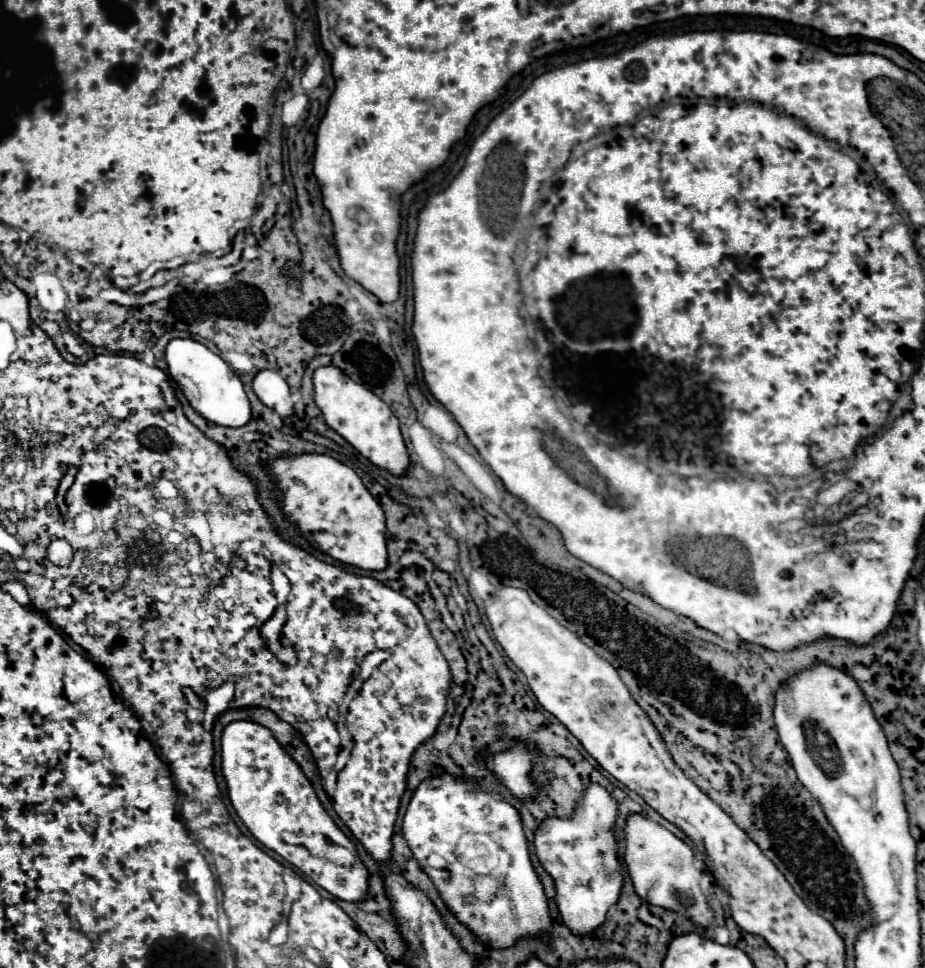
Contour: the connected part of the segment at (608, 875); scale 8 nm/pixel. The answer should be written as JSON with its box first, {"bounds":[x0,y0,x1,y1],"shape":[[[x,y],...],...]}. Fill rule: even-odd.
{"bounds":[536,783,624,935],"shape":[[[594,783],[584,791],[570,817],[548,817],[536,829],[536,855],[552,875],[560,915],[576,935],[584,935],[600,927],[608,907],[620,897],[624,877],[614,837],[616,819],[618,805],[614,803],[612,793]]]}

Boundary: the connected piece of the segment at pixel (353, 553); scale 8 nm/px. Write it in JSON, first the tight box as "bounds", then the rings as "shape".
{"bounds":[270,455,388,571],"shape":[[[300,455],[300,457],[280,457],[276,463],[272,463],[270,469],[276,479],[278,487],[284,491],[284,515],[294,521],[302,535],[314,535],[314,533],[332,533],[336,537],[336,545],[328,551],[330,557],[342,563],[350,563],[354,567],[366,569],[366,571],[382,571],[388,565],[388,553],[386,553],[386,523],[384,523],[384,511],[380,503],[370,495],[370,491],[364,487],[362,479],[356,475],[356,471],[336,459],[330,459],[328,455]]]}

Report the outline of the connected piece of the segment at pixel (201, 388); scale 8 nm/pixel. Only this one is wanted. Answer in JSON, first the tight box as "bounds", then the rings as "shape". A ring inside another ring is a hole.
{"bounds":[166,339,250,427],"shape":[[[172,339],[166,345],[166,363],[172,379],[178,383],[192,409],[206,421],[222,427],[242,427],[250,421],[250,401],[242,381],[232,371],[232,367],[206,345],[194,339]]]}

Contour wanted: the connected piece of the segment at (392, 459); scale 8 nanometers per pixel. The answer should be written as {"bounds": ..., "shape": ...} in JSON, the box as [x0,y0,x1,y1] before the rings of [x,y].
{"bounds":[314,365,408,475],"shape":[[[336,365],[318,367],[314,371],[314,401],[320,407],[326,423],[374,465],[384,467],[394,475],[402,475],[408,469],[408,451],[400,435],[398,419],[390,407],[366,387],[354,383]]]}

